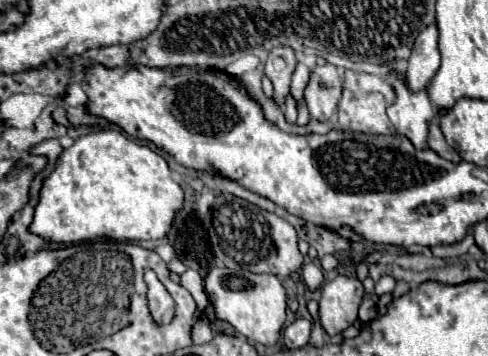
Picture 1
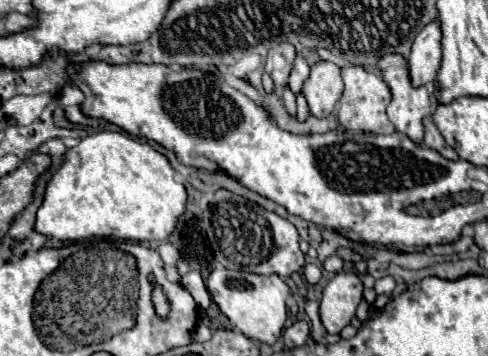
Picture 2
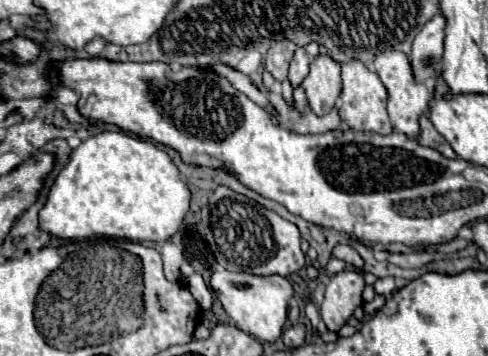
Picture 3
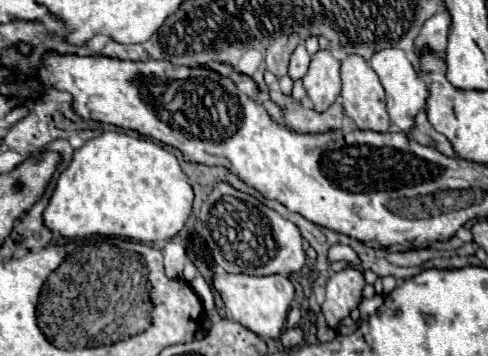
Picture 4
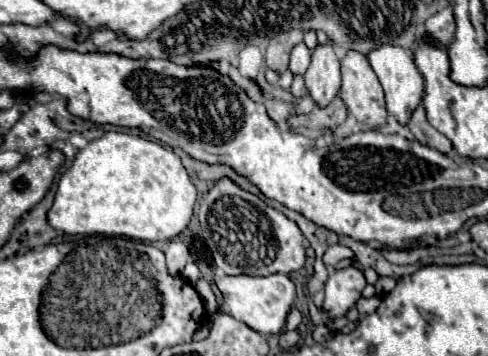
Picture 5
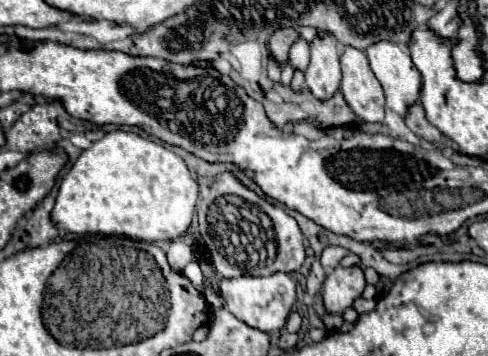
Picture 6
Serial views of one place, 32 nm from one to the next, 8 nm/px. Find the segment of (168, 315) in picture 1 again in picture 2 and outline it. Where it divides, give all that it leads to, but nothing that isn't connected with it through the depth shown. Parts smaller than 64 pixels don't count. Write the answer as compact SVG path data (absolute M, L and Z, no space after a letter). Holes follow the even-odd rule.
M148 276L150 284L152 284L152 304L154 304L154 310L160 318L166 318L168 312L170 312L170 300L164 296L162 288L154 282L154 276Z

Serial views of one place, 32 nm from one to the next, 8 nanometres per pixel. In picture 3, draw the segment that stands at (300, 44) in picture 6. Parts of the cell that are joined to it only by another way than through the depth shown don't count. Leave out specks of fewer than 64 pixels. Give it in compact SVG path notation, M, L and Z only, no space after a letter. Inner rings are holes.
M298 48L292 62L290 62L290 74L288 74L288 80L292 84L292 88L298 88L304 80L304 76L308 76L308 54L304 52L304 48Z

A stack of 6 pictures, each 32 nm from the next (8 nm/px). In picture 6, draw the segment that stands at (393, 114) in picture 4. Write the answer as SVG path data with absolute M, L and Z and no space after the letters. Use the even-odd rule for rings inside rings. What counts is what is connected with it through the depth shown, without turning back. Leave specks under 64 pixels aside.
M376 42L376 44L372 44L372 46L366 50L366 56L368 56L368 60L370 60L372 72L376 74L378 82L380 82L382 88L384 88L386 106L404 118L404 116L408 114L408 108L418 102L420 90L422 90L422 76L420 76L418 68L414 66L410 54L408 54L400 44Z

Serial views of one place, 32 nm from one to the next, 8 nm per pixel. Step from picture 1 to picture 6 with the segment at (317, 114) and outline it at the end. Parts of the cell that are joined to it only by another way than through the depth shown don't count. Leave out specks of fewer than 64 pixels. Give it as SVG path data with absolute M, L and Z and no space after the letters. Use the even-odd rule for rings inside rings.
M324 34L322 38L316 36L310 46L310 64L304 72L306 86L322 102L332 98L340 88L340 62L336 46L334 36L330 34Z

